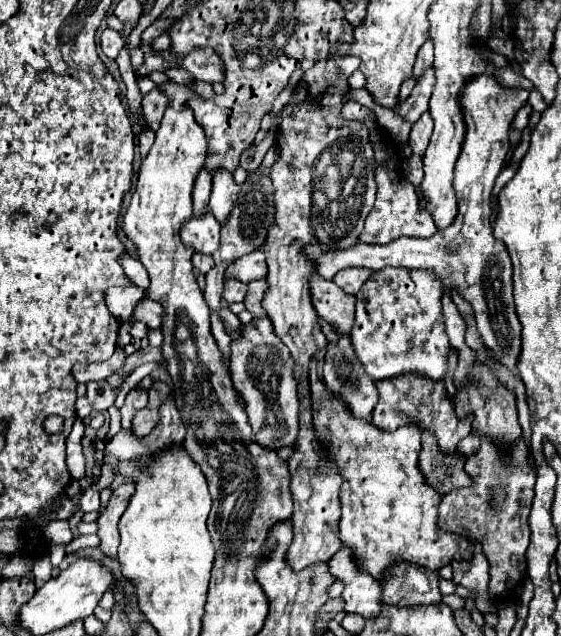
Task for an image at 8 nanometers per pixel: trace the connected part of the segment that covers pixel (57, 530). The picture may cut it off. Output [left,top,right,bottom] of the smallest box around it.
[42,520,74,544]

